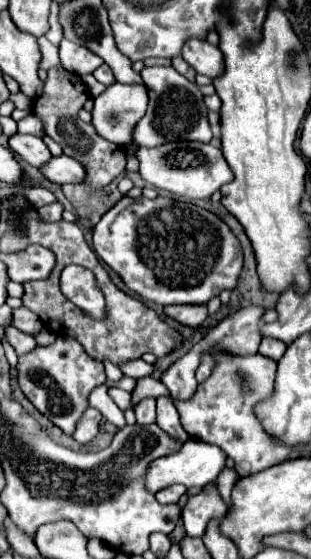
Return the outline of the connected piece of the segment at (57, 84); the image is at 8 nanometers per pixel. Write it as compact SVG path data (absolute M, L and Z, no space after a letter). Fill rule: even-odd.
M52 68L48 70L48 80L44 84L44 94L34 100L34 114L44 120L46 134L56 140L64 154L78 160L86 168L86 178L82 184L90 186L92 190L106 188L116 176L120 176L126 168L126 156L120 146L112 146L112 142L106 142L100 138L92 124L86 124L78 118L78 110L88 100L88 90L80 76L66 72L64 68ZM70 78L70 80L68 80ZM70 82L70 84L68 84ZM70 92L70 98L68 98Z

